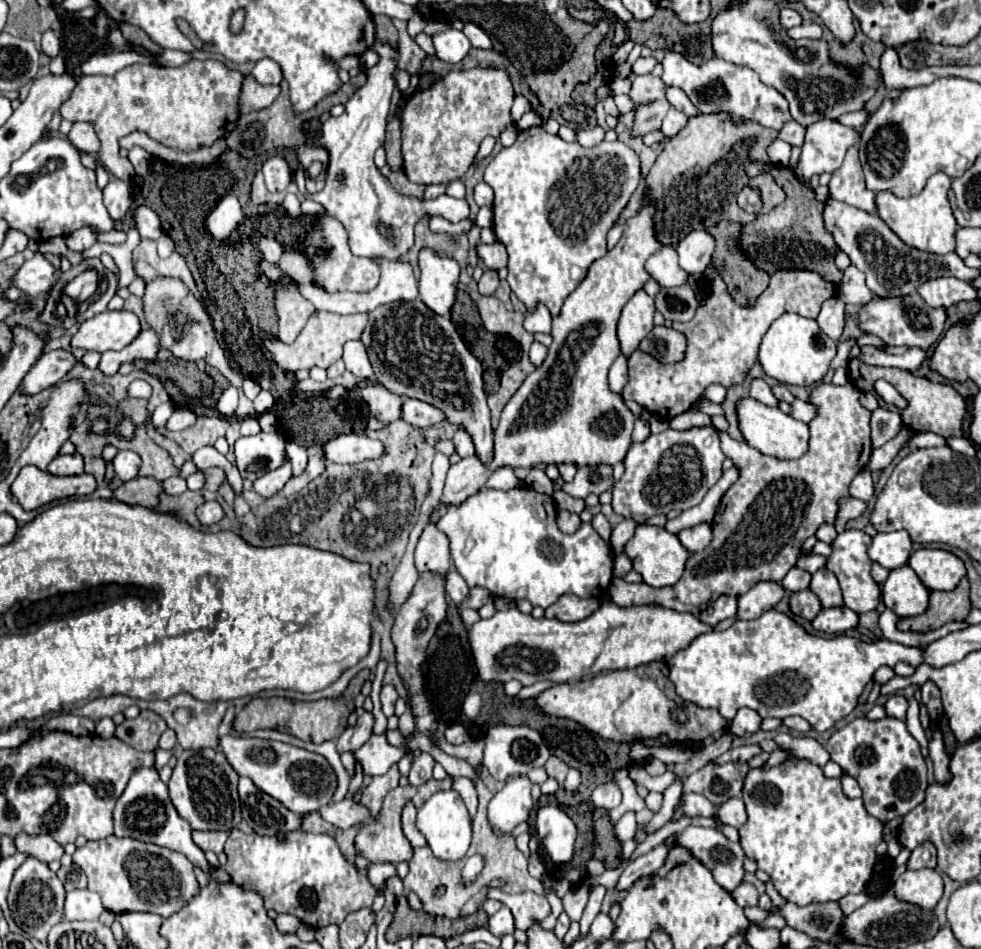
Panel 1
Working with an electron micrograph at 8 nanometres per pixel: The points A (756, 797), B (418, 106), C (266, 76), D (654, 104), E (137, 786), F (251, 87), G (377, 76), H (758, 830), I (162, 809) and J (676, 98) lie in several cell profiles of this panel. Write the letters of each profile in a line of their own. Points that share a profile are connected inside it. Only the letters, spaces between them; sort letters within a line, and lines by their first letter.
A H
B
C
D
E I
F
G
J

